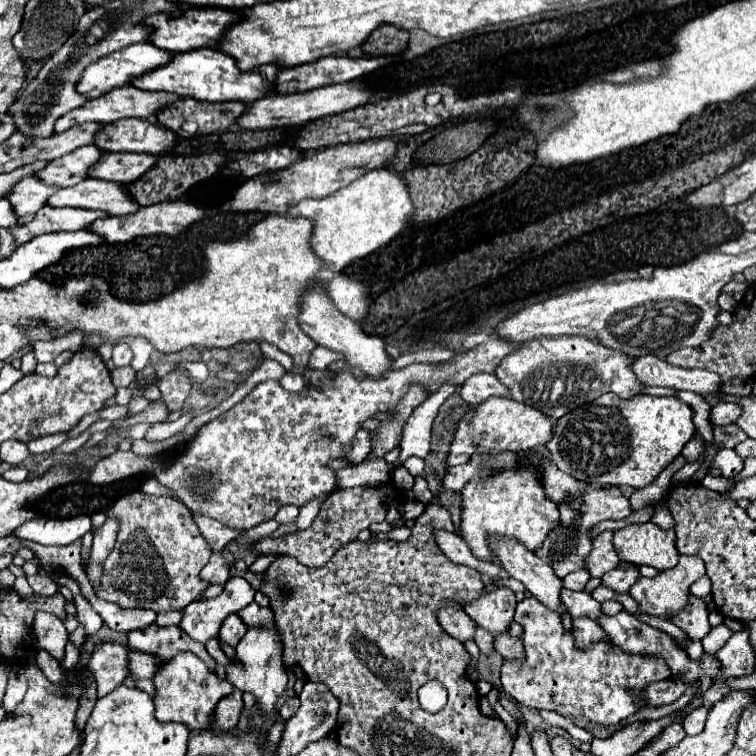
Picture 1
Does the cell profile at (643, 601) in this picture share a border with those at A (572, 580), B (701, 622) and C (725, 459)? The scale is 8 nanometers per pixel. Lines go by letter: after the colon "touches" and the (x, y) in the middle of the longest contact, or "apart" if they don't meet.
A: apart
B: touches (682, 609)
C: apart

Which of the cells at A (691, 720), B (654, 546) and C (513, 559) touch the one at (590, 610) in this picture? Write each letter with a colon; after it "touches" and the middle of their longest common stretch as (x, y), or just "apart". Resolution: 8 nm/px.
A: apart
B: apart
C: touches (563, 602)

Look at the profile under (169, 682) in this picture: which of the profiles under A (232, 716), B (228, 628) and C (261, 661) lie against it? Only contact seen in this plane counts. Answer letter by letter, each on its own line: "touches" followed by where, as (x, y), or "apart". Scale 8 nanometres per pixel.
A: touches (214, 708)
B: apart
C: touches (231, 683)

